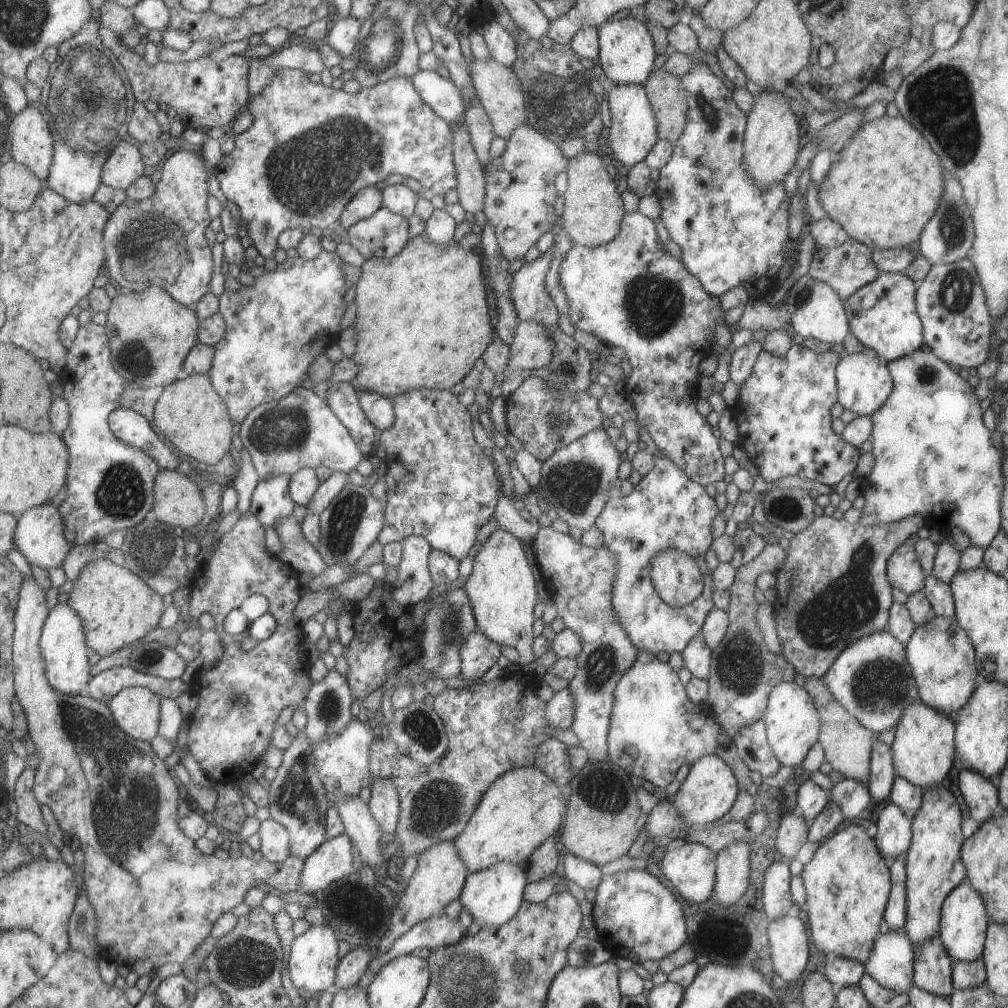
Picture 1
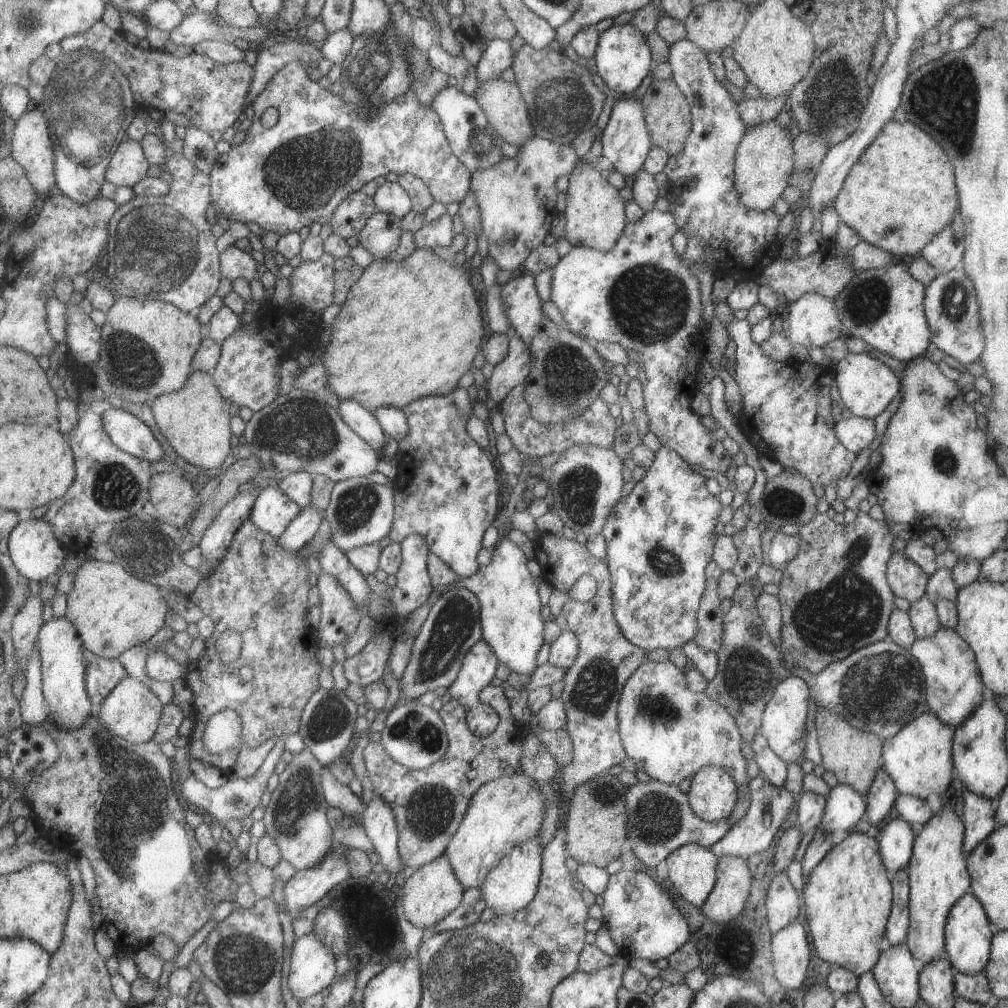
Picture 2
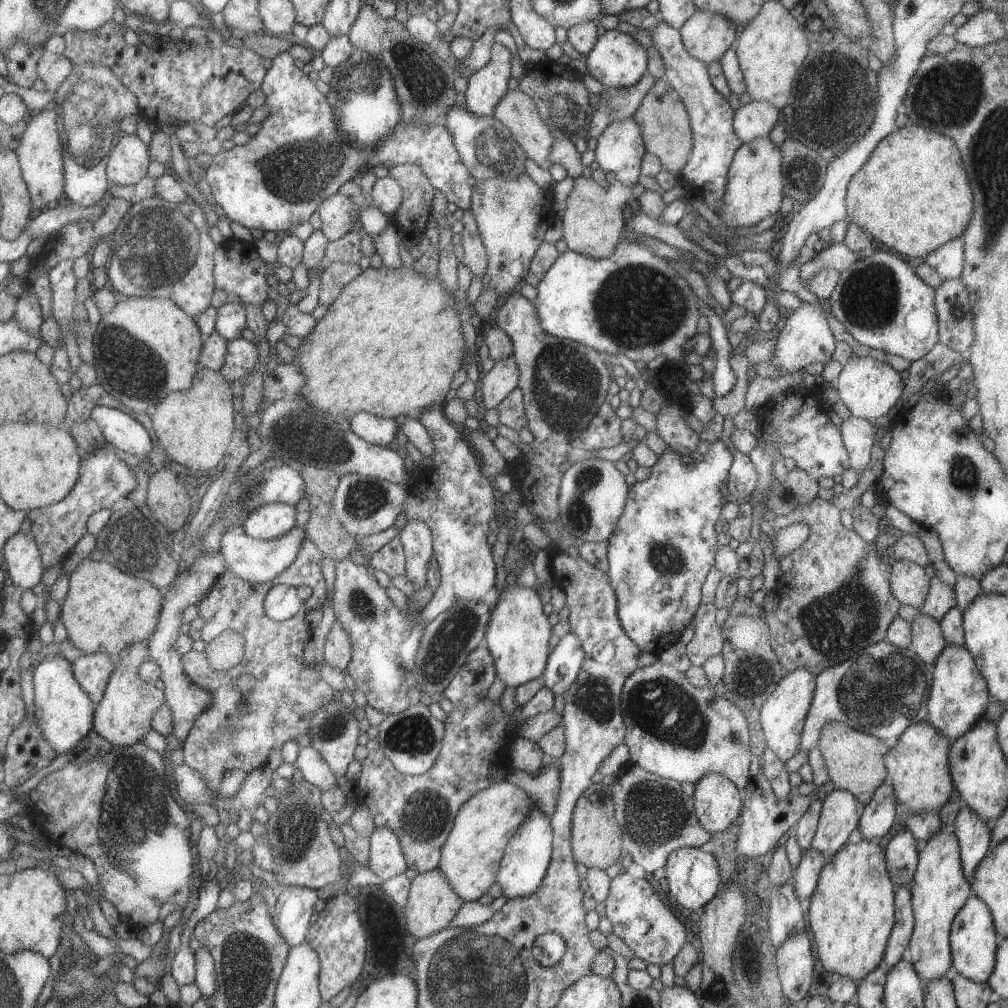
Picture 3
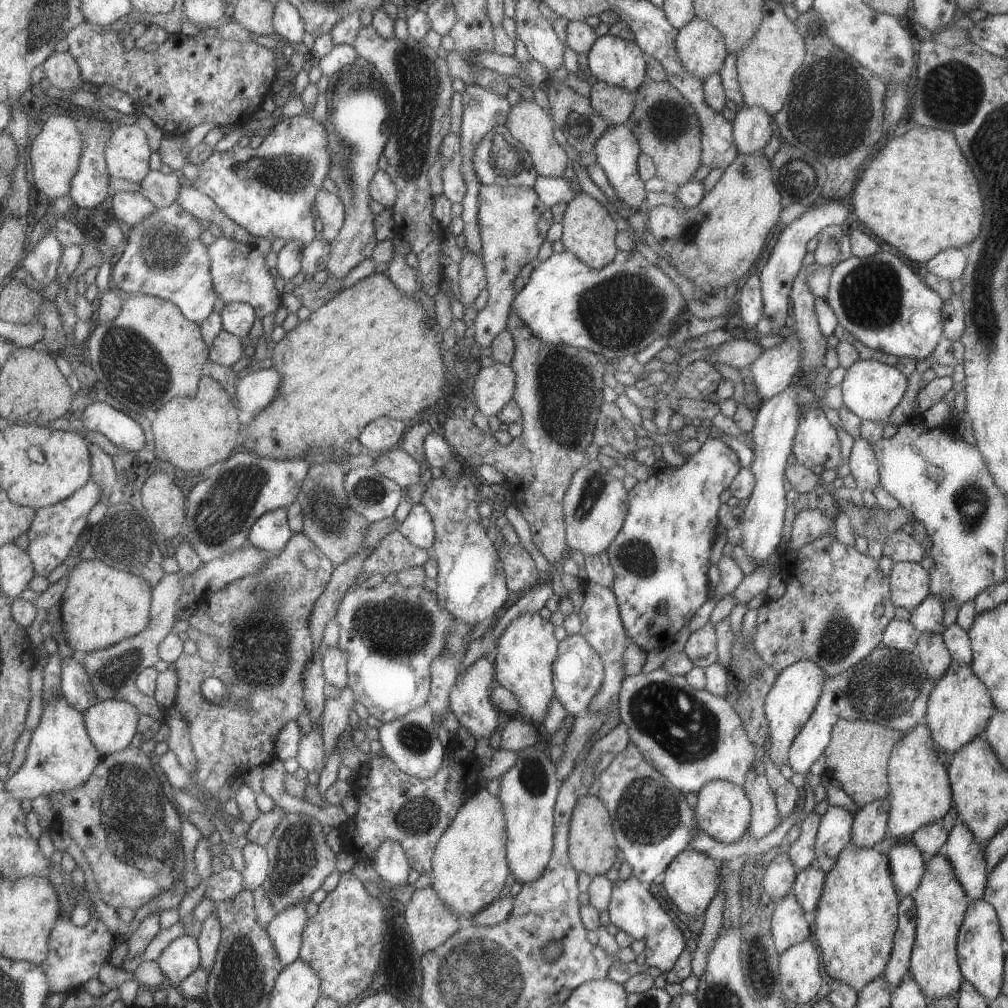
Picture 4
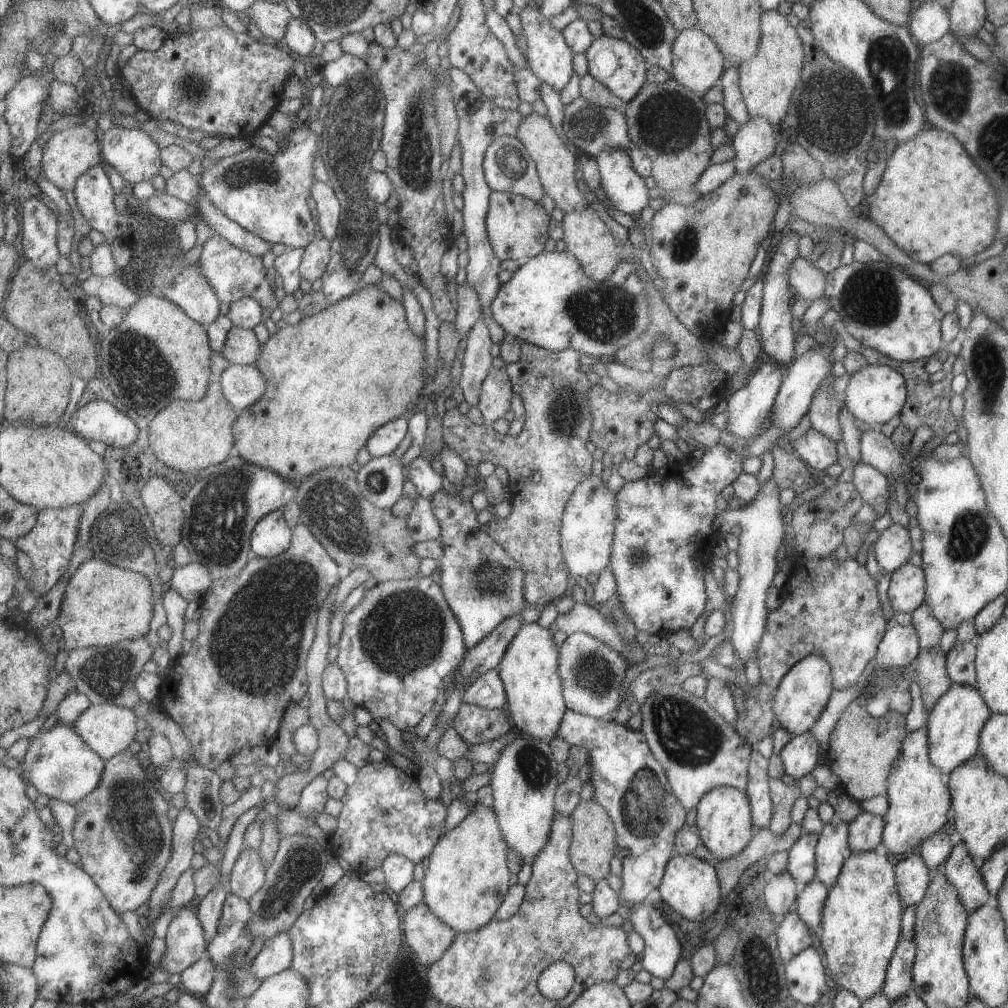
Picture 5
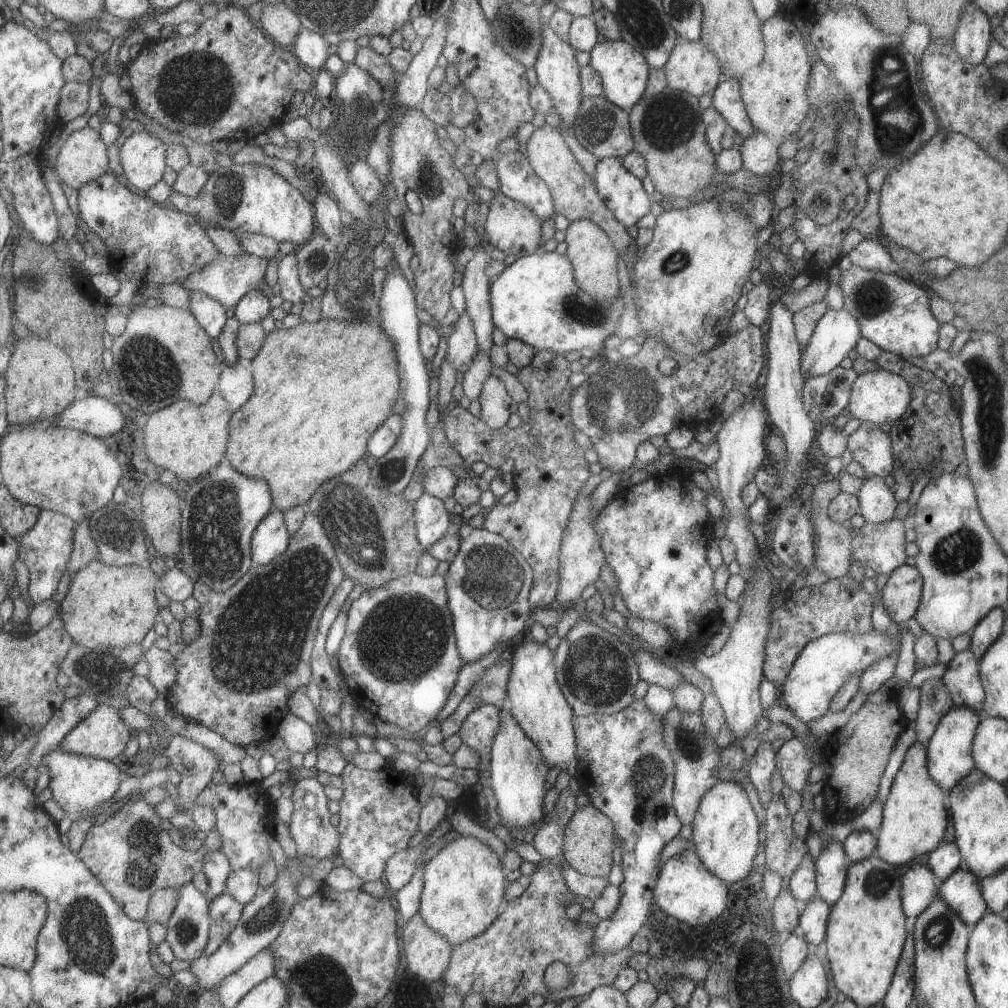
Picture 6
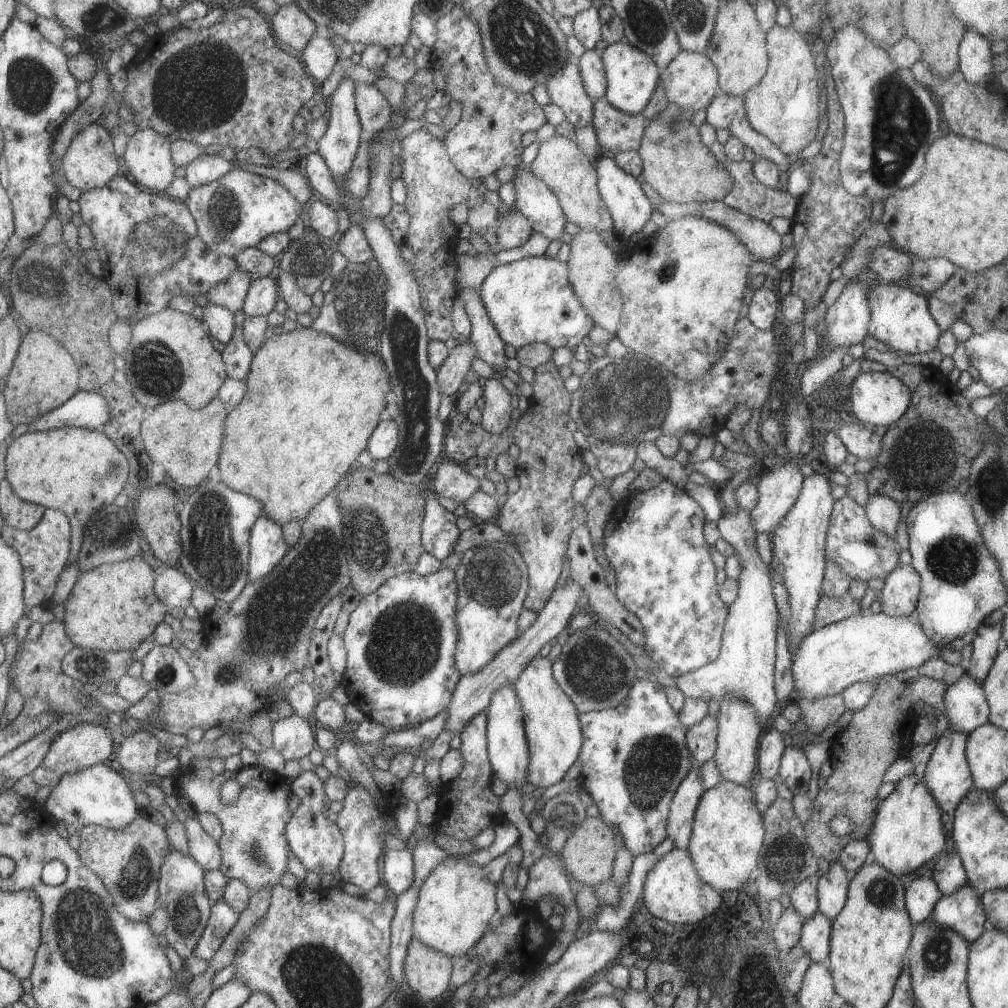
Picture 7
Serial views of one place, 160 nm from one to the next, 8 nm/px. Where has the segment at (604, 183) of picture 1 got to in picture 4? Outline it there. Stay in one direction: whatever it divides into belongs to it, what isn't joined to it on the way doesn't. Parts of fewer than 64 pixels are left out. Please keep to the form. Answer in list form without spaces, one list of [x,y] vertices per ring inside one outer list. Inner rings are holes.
[[[584,192],[576,196],[567,205],[563,220],[561,243],[564,251],[573,254],[580,262],[593,270],[599,270],[611,263],[618,252],[614,239],[617,238],[614,214],[610,207],[602,206],[597,200]]]

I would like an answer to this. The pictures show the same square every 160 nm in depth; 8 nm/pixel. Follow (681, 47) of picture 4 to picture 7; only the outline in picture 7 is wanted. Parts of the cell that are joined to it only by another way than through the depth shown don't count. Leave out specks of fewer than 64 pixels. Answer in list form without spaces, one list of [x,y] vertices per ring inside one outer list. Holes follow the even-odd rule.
[[[680,49],[675,58],[659,70],[659,80],[663,83],[667,102],[672,102],[683,110],[691,111],[692,114],[700,108],[705,108],[718,93],[717,69],[704,53]]]

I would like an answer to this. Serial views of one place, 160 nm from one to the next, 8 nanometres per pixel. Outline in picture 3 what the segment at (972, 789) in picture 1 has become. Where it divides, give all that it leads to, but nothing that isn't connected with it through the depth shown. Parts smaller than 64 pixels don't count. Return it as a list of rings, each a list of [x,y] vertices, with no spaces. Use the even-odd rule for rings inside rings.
[[[964,804],[953,822],[953,827],[953,834],[959,846],[961,870],[963,876],[971,882],[977,864],[983,860],[992,844],[991,827]]]

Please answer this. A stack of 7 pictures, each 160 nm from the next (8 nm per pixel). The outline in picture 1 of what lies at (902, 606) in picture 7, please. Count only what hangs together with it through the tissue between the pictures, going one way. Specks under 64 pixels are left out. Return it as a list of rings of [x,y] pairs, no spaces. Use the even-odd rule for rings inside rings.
[[[902,543],[891,552],[886,565],[886,578],[890,586],[906,596],[923,589],[923,570],[917,562],[913,546]]]

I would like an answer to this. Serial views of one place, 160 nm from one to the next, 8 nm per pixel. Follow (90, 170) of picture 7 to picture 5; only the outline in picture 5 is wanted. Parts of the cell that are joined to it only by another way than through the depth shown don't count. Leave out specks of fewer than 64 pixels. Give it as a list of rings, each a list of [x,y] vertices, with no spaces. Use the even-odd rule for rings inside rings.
[[[77,125],[53,133],[43,150],[41,173],[66,192],[74,190],[79,177],[94,166],[103,164],[104,160],[101,133]]]

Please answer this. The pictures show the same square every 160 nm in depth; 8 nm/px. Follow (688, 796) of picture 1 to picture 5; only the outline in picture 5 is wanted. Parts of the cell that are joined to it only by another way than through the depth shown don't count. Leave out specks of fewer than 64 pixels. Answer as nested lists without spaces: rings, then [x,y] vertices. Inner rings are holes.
[[[726,786],[708,790],[695,806],[696,827],[704,847],[717,861],[729,858],[740,851],[756,833],[752,823],[751,807],[744,791]]]

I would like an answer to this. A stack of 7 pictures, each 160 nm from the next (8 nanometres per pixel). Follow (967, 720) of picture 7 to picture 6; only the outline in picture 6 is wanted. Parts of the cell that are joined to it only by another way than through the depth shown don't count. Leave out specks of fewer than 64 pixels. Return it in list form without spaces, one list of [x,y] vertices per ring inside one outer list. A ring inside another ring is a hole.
[[[969,649],[954,653],[942,675],[942,681],[953,705],[970,706],[981,712],[984,690],[980,683],[978,660]]]

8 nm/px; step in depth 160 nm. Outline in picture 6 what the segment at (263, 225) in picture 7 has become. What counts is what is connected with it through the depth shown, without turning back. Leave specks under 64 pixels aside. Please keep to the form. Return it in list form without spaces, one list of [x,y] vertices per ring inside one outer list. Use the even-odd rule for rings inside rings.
[[[232,164],[210,174],[207,186],[197,197],[186,197],[177,191],[169,196],[169,205],[181,212],[203,219],[220,229],[237,233],[259,233],[279,242],[289,241],[301,248],[315,236],[315,209],[312,202],[296,186],[270,166]]]

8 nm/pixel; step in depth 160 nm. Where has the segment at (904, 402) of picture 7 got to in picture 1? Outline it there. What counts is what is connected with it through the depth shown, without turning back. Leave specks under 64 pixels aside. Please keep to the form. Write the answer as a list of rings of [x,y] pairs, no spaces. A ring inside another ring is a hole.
[[[843,353],[835,368],[837,401],[844,410],[857,416],[871,416],[893,390],[893,382],[886,366],[875,355]]]

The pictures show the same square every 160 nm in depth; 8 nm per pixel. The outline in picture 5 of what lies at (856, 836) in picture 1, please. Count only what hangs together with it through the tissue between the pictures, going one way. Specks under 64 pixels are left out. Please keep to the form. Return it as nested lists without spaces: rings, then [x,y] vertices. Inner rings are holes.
[[[875,851],[851,852],[843,861],[833,886],[828,888],[821,911],[819,944],[825,954],[827,972],[839,989],[850,990],[860,1001],[882,990],[889,959],[899,940],[903,904],[896,889],[893,867],[886,855]]]

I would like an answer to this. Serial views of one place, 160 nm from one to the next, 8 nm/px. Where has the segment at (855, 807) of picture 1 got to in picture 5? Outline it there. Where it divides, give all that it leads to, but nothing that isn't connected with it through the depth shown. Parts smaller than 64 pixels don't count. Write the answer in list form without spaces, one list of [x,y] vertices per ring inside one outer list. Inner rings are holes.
[[[825,823],[818,834],[814,848],[815,879],[827,888],[833,886],[843,861],[851,854],[848,845],[848,823]]]

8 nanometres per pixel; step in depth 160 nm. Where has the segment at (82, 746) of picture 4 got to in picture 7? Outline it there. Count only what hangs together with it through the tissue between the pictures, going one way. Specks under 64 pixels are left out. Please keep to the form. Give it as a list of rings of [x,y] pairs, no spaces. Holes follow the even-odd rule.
[[[103,762],[73,774],[60,776],[45,805],[59,822],[71,824],[77,829],[83,826],[124,829],[135,822],[142,812],[135,795],[136,792],[129,786],[128,778],[121,776],[119,767],[113,762]]]

